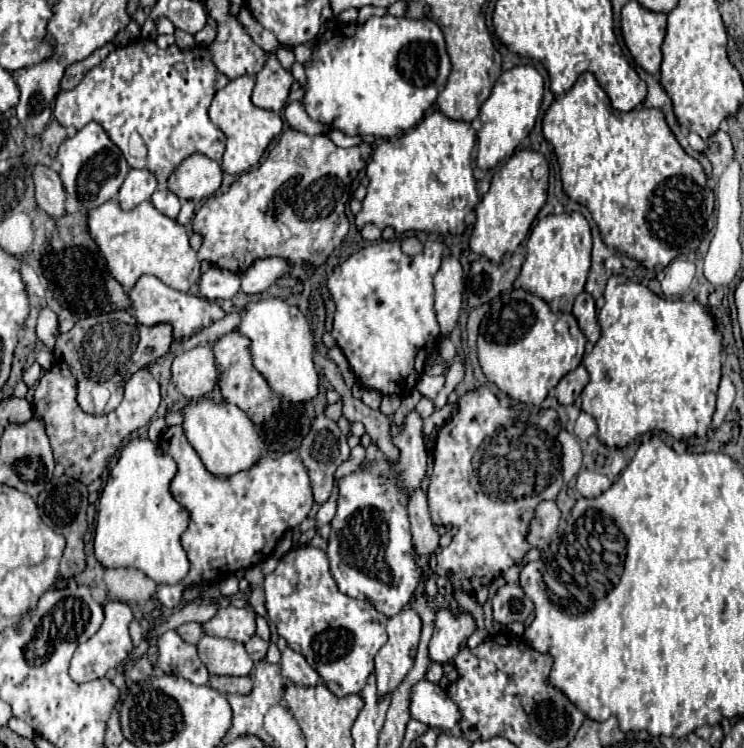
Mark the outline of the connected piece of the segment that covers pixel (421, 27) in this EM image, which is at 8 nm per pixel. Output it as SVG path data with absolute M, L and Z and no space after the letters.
M371 17L363 25L337 27L327 41L313 45L311 59L305 63L305 97L303 109L313 121L319 121L345 135L375 135L395 137L417 125L423 113L435 103L439 91L445 87L451 73L445 39L437 23L429 19L407 17Z

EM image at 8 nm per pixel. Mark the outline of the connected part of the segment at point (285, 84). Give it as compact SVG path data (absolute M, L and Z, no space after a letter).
M269 57L263 69L255 75L255 89L251 101L255 107L281 111L285 107L285 97L293 85L293 75L281 67L277 57Z

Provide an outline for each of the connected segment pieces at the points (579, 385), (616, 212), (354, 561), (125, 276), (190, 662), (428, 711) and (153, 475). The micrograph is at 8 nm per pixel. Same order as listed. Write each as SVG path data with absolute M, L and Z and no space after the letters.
M579 365L577 369L573 369L571 373L567 373L555 387L555 395L557 395L557 401L561 405L571 405L571 403L577 403L583 387L589 383L589 373L583 365Z
M583 73L583 75L575 81L575 85L573 85L567 93L559 95L559 97L553 101L553 105L547 109L547 113L545 113L545 117L543 117L543 135L545 135L545 139L547 139L547 141L553 145L553 149L555 149L557 163L559 163L559 169L561 169L563 191L567 193L569 199L573 199L573 201L585 205L585 207L591 211L593 221L597 223L597 227L599 227L599 231L601 231L601 239L603 239L603 243L605 243L607 247L611 247L611 249L615 249L615 251L619 251L619 253L623 253L623 255L627 255L627 257L639 261L639 263L645 265L647 269L665 269L675 257L687 255L687 253L691 253L691 251L695 251L695 249L699 247L699 243L701 243L703 237L705 237L707 221L709 221L709 217L713 215L713 191L707 189L707 177L705 177L705 173L703 173L703 167L699 165L697 159L689 157L689 155L683 151L683 147L677 143L677 139L675 139L673 133L669 131L669 127L667 127L667 123L665 123L665 117L663 117L663 113L661 113L659 109L645 109L645 107L641 107L641 109L633 109L633 111L621 113L621 111L617 111L617 109L611 107L607 93L599 87L599 83L597 83L597 79L593 77L593 73Z
M383 457L339 479L337 513L331 521L327 547L329 567L339 591L371 601L385 617L397 615L409 603L421 577L407 507L401 497L403 493L397 489L393 471Z
M117 199L87 211L87 229L97 247L101 249L109 273L125 287L131 289L141 275L155 275L165 285L187 291L201 277L197 251L189 245L189 235L183 225L159 213L151 201L125 211Z
M167 631L157 639L157 667L167 675L181 675L191 683L209 683L209 671L197 655L197 647L185 643L177 631Z
M421 679L413 685L409 695L409 713L411 719L417 719L429 727L437 727L441 731L455 731L459 725L457 705L447 697L447 693L433 685L427 679Z
M133 439L119 451L97 505L93 547L95 559L105 569L135 567L159 585L175 585L185 579L191 565L181 547L181 535L189 525L189 513L169 491L175 473L175 461L161 455L159 447L149 439Z

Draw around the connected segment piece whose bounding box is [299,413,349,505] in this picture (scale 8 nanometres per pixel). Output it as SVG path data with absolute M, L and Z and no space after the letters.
M323 413L315 417L309 433L303 437L301 441L301 447L299 447L299 453L301 453L301 459L303 459L303 465L309 473L309 479L311 479L311 489L313 489L313 499L317 505L323 505L329 497L331 497L331 491L333 491L333 475L335 475L335 469L349 457L349 445L347 445L347 437L339 431L337 423L327 419Z

